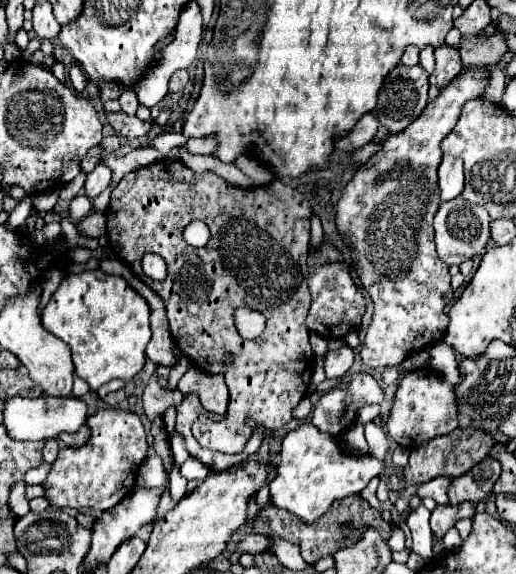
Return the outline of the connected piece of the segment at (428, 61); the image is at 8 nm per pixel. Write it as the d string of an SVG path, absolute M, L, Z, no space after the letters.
M424 47L420 51L420 67L424 67L424 71L428 75L432 75L432 71L434 71L434 57L432 57L432 53L434 53L432 47Z

